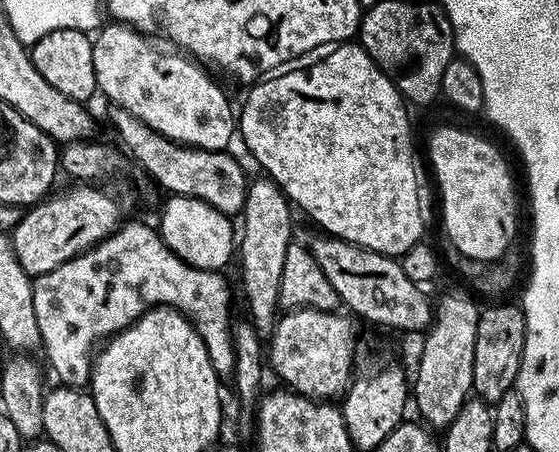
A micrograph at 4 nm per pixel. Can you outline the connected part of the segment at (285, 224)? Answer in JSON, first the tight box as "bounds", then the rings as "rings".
{"bounds":[237,178,293,337],"rings":[[[270,178],[252,179],[247,185],[247,197],[241,213],[241,239],[237,244],[237,264],[243,271],[243,296],[251,311],[249,323],[260,337],[270,337],[280,315],[281,269],[285,266],[285,250],[293,242],[291,212],[293,205],[279,185]]]}

